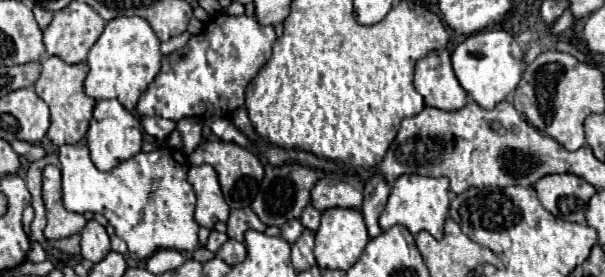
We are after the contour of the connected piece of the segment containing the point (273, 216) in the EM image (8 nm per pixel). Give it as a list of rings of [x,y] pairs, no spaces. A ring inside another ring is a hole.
[[[286,164],[280,168],[274,166],[266,166],[266,174],[264,174],[264,182],[260,184],[260,190],[252,202],[252,210],[256,212],[256,216],[266,224],[266,226],[282,226],[288,220],[300,218],[302,210],[308,206],[310,202],[310,190],[316,184],[318,178],[322,178],[324,172],[318,170],[308,170],[304,166],[298,164]]]

